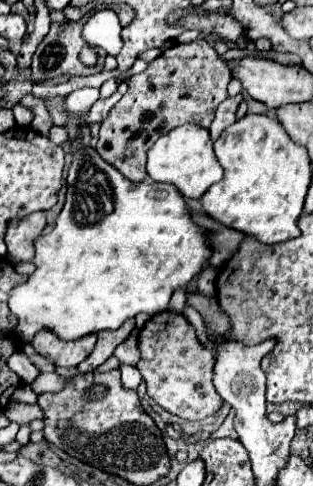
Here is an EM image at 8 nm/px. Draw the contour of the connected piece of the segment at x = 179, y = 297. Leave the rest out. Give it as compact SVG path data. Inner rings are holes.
M177 290L173 296L171 296L171 302L169 302L169 310L171 312L177 312L181 314L183 308L187 304L187 296L185 296L185 290Z

